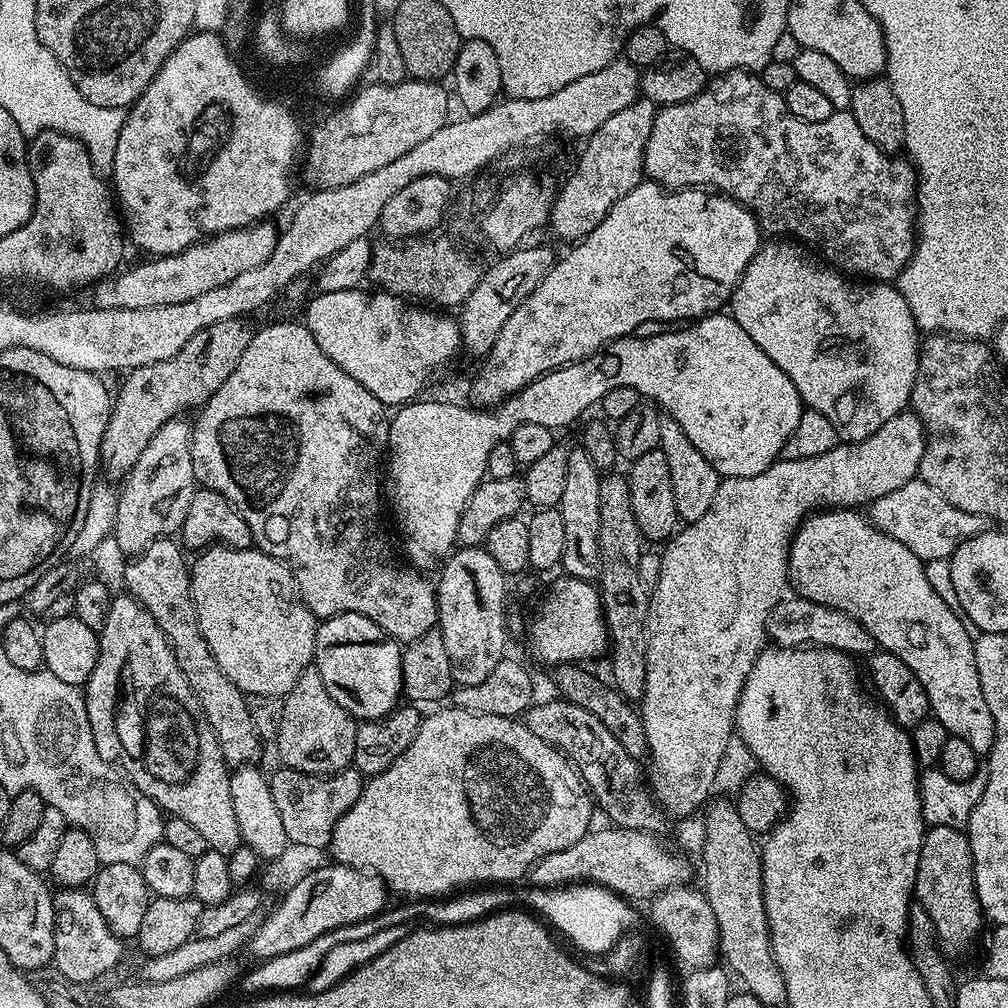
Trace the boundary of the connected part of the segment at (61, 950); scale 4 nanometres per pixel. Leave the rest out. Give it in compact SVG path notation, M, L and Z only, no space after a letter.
M63 888L57 891L52 898L52 905L56 907L54 914L54 954L52 964L68 979L82 985L87 985L88 980L96 980L104 976L124 956L125 941L108 929L102 912L94 902L91 891L84 888Z

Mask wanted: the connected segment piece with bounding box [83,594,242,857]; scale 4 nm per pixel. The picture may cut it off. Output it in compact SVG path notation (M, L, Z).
M113 595L106 622L98 633L98 662L83 689L92 745L98 746L98 755L105 760L120 760L119 767L126 773L127 779L135 784L139 792L150 797L161 813L190 822L190 826L197 828L202 838L206 838L211 851L228 857L242 843L234 805L230 803L230 766L222 758L218 738L202 710L200 699L194 690L190 690L190 682L186 682L168 639L151 614L133 596L123 595Z

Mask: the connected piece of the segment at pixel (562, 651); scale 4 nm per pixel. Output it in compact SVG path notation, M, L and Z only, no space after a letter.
M563 575L545 596L530 628L530 640L537 656L548 664L580 664L602 657L609 649L609 634L599 589L589 581Z

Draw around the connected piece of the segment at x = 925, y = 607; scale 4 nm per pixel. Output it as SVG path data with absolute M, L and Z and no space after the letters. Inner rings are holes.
M851 508L817 510L805 519L792 537L792 545L788 548L788 584L791 591L804 600L850 614L850 618L857 620L883 651L902 658L922 682L931 715L946 726L949 736L970 742L970 746L981 754L992 749L996 738L994 714L990 714L986 694L982 694L982 682L978 682L973 633L961 613L955 607L946 606L940 592L934 590L925 561L902 546L902 542L877 532L863 511Z

